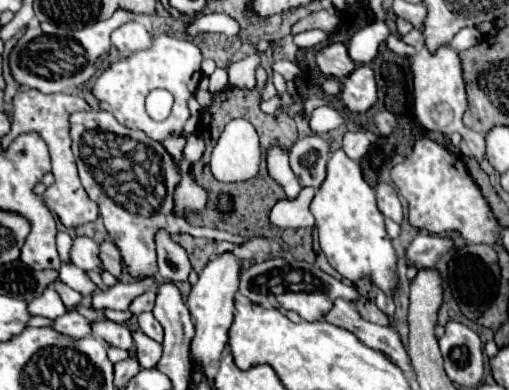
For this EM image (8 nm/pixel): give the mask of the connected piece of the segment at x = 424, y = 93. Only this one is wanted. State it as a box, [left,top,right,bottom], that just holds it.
[412,45,486,163]

